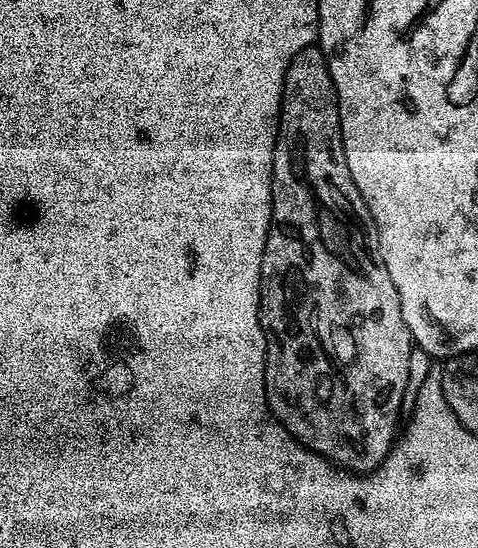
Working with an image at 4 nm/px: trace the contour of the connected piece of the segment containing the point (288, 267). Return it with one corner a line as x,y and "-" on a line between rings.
317,46
300,50
300,54
292,58
282,87
282,118
278,122
278,141
274,147
272,218
262,259
262,322
272,341
268,348
270,357
266,362
266,401
270,403
270,411
275,418
294,435
294,439
299,444
303,444
312,452
317,452
319,456
333,460
339,468
359,474
369,474
378,469
386,460
399,435
398,415
402,412
402,399
405,398
406,387
410,384
412,341
408,326
404,322
404,314
400,310
400,298
396,294
396,286
380,254
378,231
370,208
364,202
360,190
356,190
356,182
352,182
352,174
348,174
348,158
344,158
336,90
322,49

